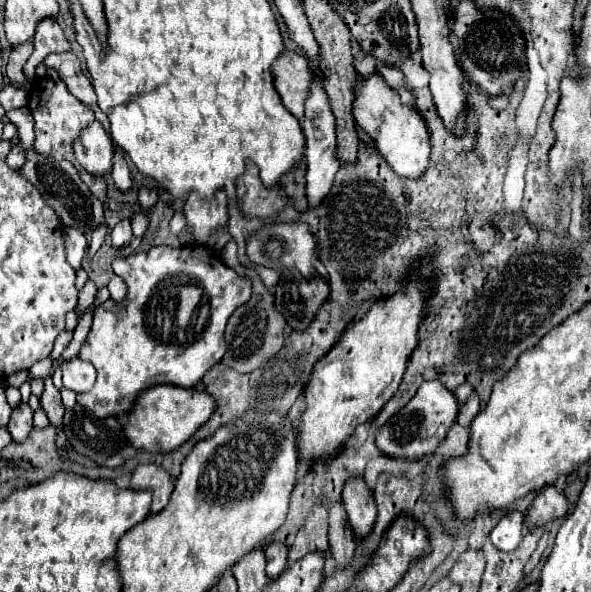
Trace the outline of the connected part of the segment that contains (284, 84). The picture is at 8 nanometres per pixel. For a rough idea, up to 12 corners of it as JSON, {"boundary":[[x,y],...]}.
{"boundary":[[284,50],[274,62],[274,86],[302,120],[312,82],[308,60]]}

